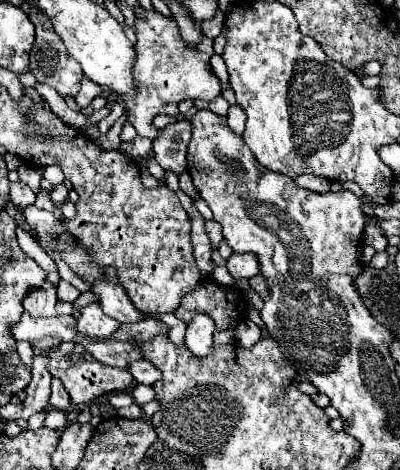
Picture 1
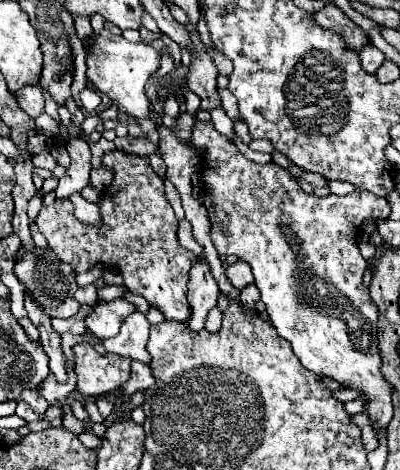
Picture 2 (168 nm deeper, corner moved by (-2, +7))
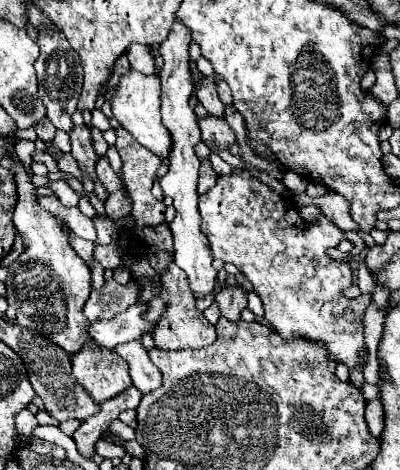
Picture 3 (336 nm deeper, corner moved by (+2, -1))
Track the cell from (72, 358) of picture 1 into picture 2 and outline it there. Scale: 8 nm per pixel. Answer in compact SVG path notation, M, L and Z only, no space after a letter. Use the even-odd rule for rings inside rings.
M79 344L73 350L79 394L99 398L119 390L129 380L131 358L117 354L99 354L91 344Z

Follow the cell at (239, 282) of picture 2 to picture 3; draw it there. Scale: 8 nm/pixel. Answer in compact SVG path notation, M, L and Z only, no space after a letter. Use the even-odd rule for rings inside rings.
M225 286L215 296L215 302L219 304L223 318L235 322L239 320L241 310L247 306L247 290L241 286Z

